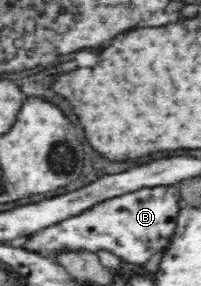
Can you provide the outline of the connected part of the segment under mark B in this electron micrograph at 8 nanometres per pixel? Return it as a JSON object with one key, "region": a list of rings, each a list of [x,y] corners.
{"region":[[[143,187],[139,191],[124,193],[28,233],[23,249],[53,261],[65,253],[108,251],[127,263],[141,265],[171,247],[179,211],[178,199],[178,190],[171,187]]]}

